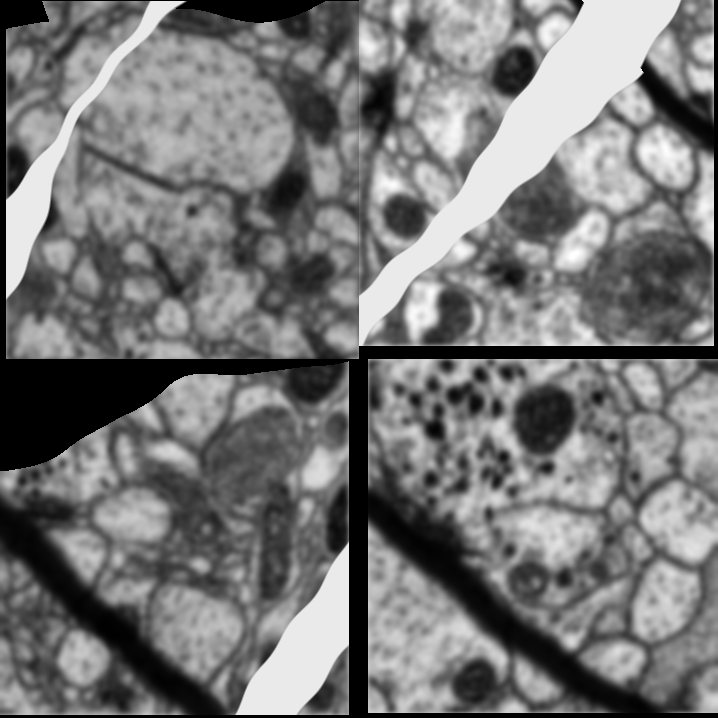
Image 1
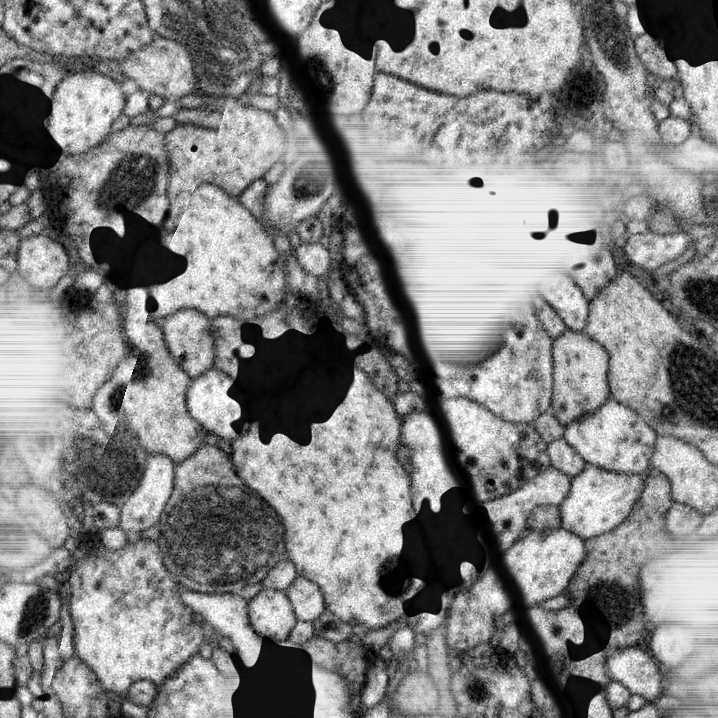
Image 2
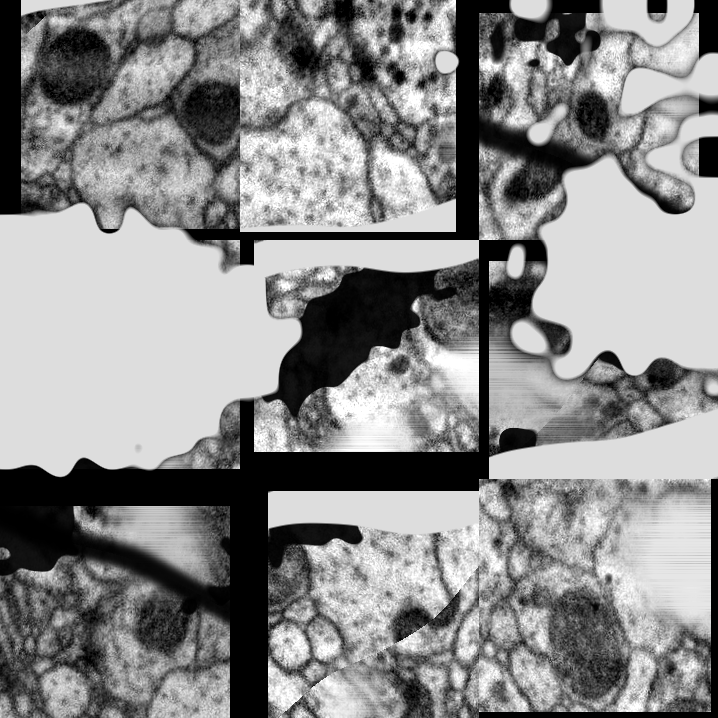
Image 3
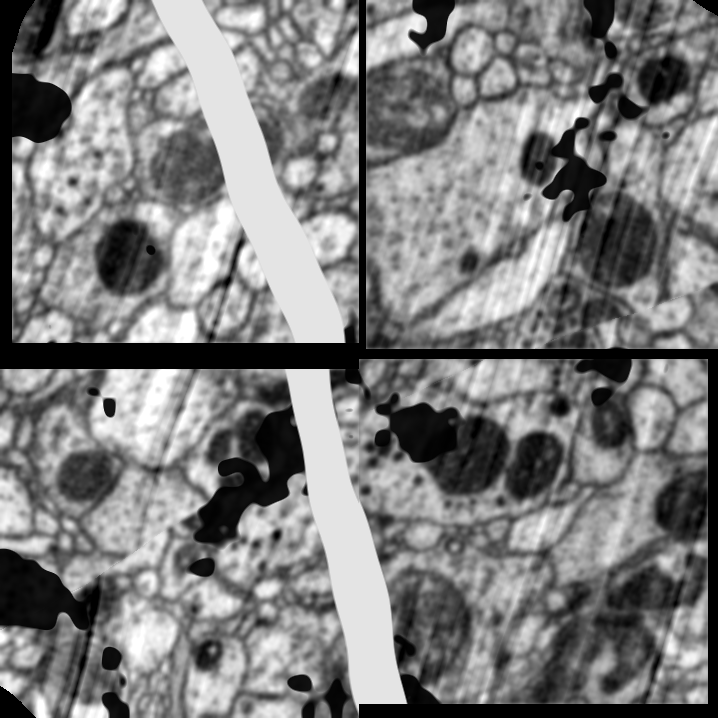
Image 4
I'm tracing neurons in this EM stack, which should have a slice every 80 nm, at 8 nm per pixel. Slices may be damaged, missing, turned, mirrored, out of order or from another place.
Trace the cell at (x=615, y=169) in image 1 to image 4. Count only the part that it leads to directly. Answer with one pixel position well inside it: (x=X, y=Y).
(x=204, y=251)

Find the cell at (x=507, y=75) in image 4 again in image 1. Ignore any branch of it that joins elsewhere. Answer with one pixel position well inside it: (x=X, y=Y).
(x=374, y=708)

